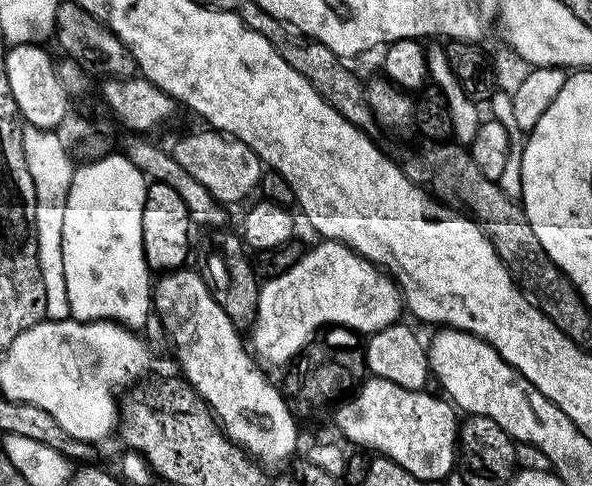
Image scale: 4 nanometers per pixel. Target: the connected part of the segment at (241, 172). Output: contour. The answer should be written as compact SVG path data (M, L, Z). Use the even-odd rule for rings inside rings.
M205 132L209 134L189 134L186 138L178 140L171 146L171 153L175 160L179 160L182 168L187 168L211 196L222 204L229 202L241 202L249 193L258 189L263 173L261 157L257 155L247 144L243 144L238 138L228 137L220 132Z

